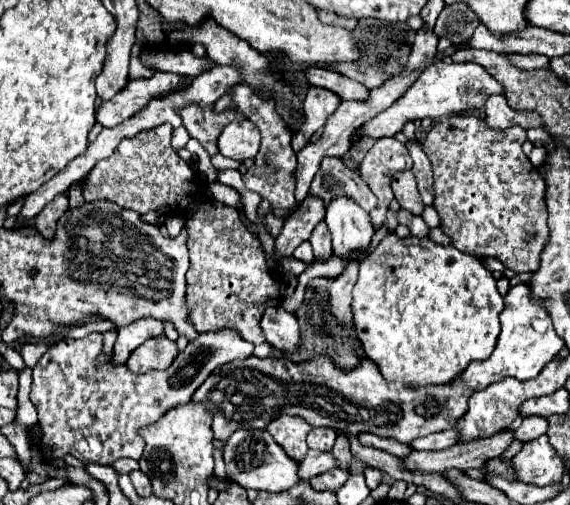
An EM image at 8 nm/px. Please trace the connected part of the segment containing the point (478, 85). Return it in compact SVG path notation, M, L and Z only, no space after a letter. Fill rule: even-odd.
M439 61L437 65L427 67L423 71L423 75L419 75L417 81L413 85L409 85L407 91L391 107L387 107L377 117L365 121L353 133L351 143L359 145L359 141L363 137L371 137L371 139L393 137L399 131L403 131L405 123L409 123L409 121L421 121L425 117L437 119L443 115L457 115L461 111L481 109L485 105L485 101L495 93L501 93L501 85L491 75L487 75L487 71L483 71L483 67L479 67L475 63L461 65L461 63L453 63L453 61Z

